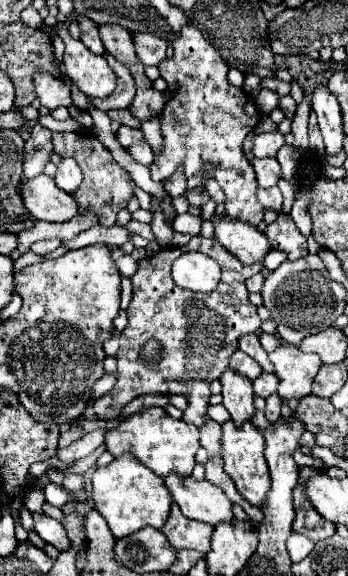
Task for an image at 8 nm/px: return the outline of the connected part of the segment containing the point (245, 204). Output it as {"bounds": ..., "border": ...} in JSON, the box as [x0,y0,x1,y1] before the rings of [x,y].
{"bounds":[151,24,265,226],"border":[[[187,24],[173,42],[175,54],[165,58],[157,68],[167,82],[179,82],[179,90],[167,100],[161,114],[161,132],[165,138],[163,152],[155,156],[151,178],[155,182],[167,180],[175,170],[183,170],[189,178],[199,170],[217,178],[225,192],[227,214],[257,226],[263,220],[265,208],[257,200],[257,180],[249,160],[243,154],[243,140],[257,126],[259,110],[253,96],[241,88],[231,86],[227,78],[227,64],[219,50],[203,36],[199,28]]]}

